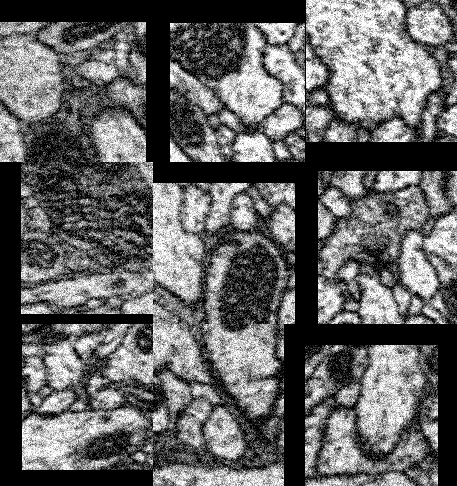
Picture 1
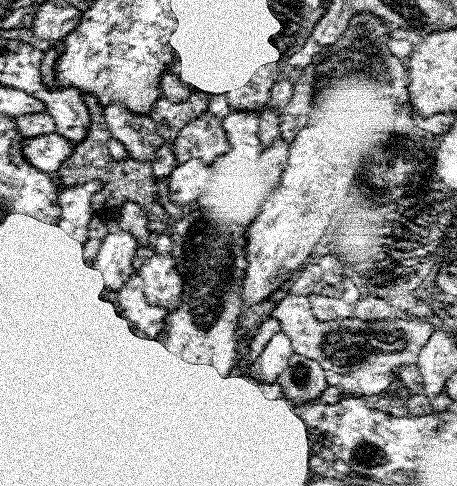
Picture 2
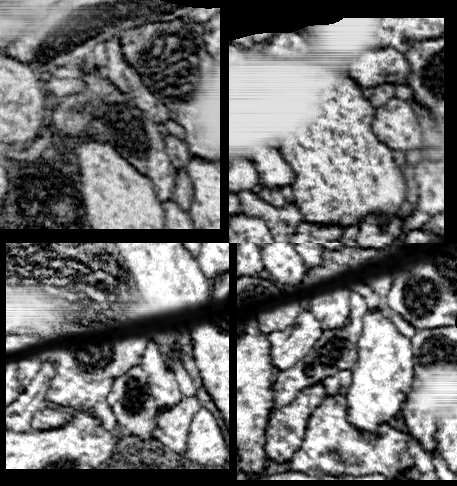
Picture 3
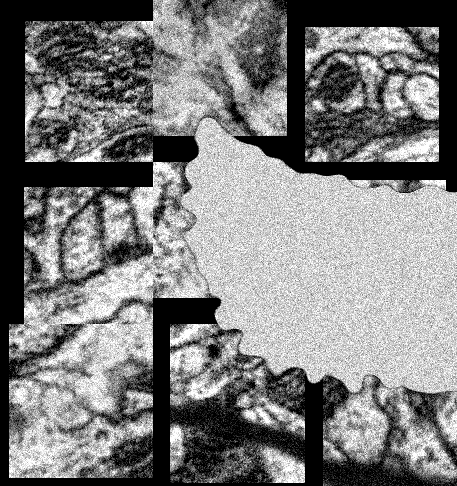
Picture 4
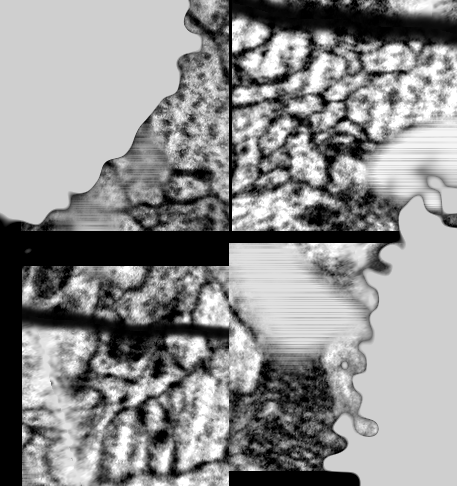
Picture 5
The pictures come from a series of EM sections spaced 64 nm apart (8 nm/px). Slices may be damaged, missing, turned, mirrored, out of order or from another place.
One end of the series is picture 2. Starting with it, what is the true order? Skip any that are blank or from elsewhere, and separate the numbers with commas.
2, 3, 1, 4, 5

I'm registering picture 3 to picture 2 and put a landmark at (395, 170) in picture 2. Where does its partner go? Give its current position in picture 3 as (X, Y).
(52, 212)

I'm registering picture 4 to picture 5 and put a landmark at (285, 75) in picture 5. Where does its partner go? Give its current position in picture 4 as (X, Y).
(55, 347)

